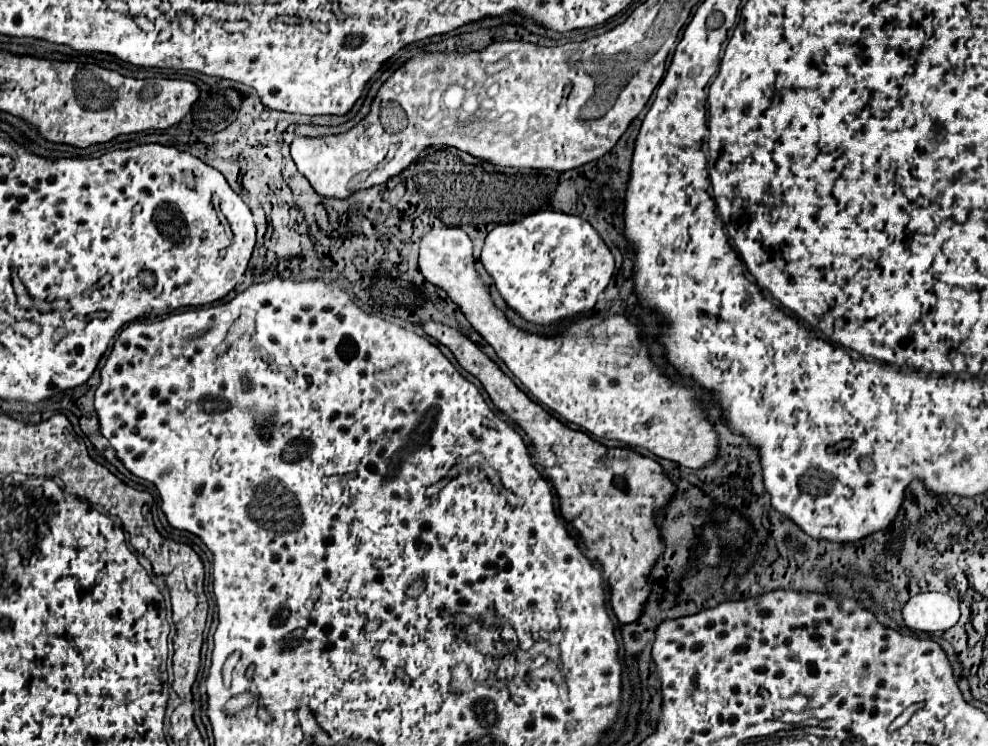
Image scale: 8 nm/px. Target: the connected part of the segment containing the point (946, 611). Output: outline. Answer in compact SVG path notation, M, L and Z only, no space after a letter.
M919 593L901 609L901 617L917 631L945 631L957 623L959 603L945 593Z

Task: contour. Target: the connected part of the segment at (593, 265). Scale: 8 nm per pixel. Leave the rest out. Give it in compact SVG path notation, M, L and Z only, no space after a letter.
M539 211L521 223L497 225L485 239L481 263L507 305L527 323L541 327L589 313L615 267L609 247L591 223L559 211Z

